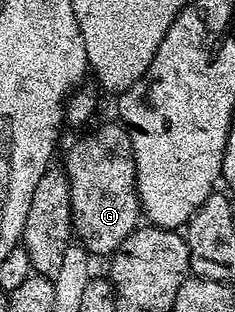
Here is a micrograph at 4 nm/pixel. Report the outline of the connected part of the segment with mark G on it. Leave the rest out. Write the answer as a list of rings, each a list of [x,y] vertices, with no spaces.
[[[123,124],[100,125],[96,133],[80,137],[68,149],[62,168],[68,175],[74,214],[74,233],[89,254],[107,258],[142,221],[136,190],[134,147]]]

